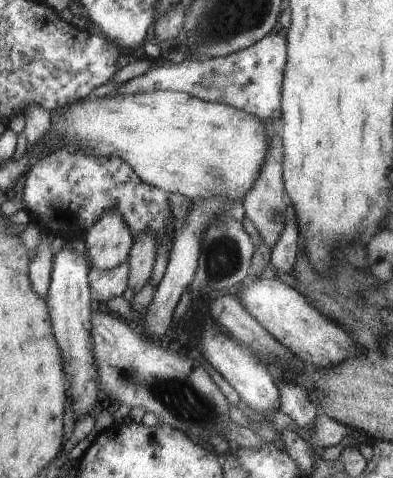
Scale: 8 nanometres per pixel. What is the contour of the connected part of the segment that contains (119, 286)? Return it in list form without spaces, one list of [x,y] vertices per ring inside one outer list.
[[[129,261],[108,270],[93,267],[89,273],[91,292],[95,305],[103,302],[106,304],[114,296],[123,296],[129,288]]]

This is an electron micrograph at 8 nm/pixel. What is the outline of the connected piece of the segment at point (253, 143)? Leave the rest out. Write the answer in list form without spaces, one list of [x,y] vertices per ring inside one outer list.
[[[155,91],[135,93],[126,95],[125,93],[110,93],[102,98],[85,98],[78,99],[74,102],[66,103],[62,107],[54,110],[51,113],[51,128],[37,142],[32,145],[27,145],[29,156],[32,159],[41,159],[41,157],[49,152],[49,149],[57,143],[57,150],[62,151],[64,148],[75,147],[76,153],[89,153],[96,157],[115,157],[116,159],[126,162],[134,173],[144,183],[150,184],[155,188],[164,190],[166,193],[180,193],[186,196],[191,201],[200,201],[201,199],[211,197],[212,195],[224,195],[242,201],[246,192],[252,188],[255,183],[256,176],[259,174],[260,166],[263,164],[267,152],[267,129],[264,127],[263,120],[254,117],[253,115],[244,113],[243,110],[228,107],[227,105],[210,103],[201,100],[197,97],[189,96],[187,93],[177,91]]]

